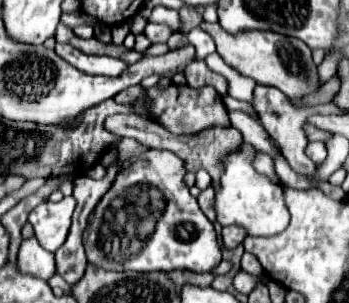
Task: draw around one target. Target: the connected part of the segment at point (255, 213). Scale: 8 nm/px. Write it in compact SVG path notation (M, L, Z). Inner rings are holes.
M243 144L239 152L223 160L225 172L221 176L221 190L215 196L217 222L221 226L239 226L247 232L247 236L275 236L287 228L289 210L283 202L283 190L271 184L263 174L255 172L251 166L253 156L255 148L251 144Z

